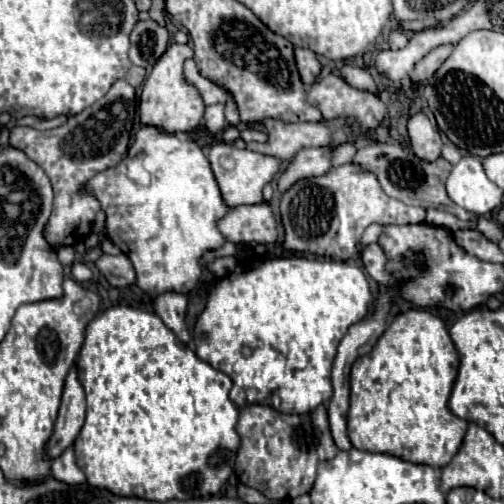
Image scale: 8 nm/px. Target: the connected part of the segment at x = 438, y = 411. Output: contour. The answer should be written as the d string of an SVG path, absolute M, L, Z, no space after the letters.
M408 310L404 314L398 314L388 330L378 338L372 352L360 356L352 364L348 410L348 436L352 446L358 450L400 456L416 464L430 464L434 468L446 466L458 452L468 428L468 422L454 416L448 408L456 372L458 350L450 340L446 324L438 316L424 310Z

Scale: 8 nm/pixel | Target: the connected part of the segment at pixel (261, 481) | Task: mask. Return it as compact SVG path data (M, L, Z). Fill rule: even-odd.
M250 404L240 410L236 428L242 438L236 456L236 476L242 484L262 492L268 500L294 500L308 494L316 480L318 462L334 458L340 452L330 436L326 406L322 404L302 416Z

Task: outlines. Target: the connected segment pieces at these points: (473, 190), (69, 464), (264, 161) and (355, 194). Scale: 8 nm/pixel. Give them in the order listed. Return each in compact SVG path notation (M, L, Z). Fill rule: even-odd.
M464 156L452 166L446 192L452 202L476 216L490 216L502 204L502 190L486 176L478 156Z
M72 446L66 448L58 458L54 458L52 476L60 482L66 482L66 484L82 484L86 480L84 472L74 462L74 448Z
M214 144L210 154L210 164L212 164L212 172L216 176L216 182L220 186L222 198L226 200L226 204L230 206L240 206L240 204L258 204L262 202L262 186L266 182L270 182L278 170L280 170L280 162L272 156L264 156L252 150L238 150L230 144Z
M348 162L324 176L296 182L282 194L280 218L284 226L284 250L326 256L332 260L350 260L358 254L358 242L366 226L374 222L382 226L420 224L426 218L426 210L386 196L372 172L364 172L360 166Z

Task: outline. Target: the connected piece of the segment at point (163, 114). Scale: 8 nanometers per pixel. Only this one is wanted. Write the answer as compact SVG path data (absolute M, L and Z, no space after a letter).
M170 42L166 52L160 56L160 60L154 64L152 72L144 80L142 96L140 96L140 120L142 124L162 128L164 132L188 132L194 130L202 116L204 116L204 102L194 84L190 84L184 76L182 64L194 56L194 50L188 44Z

